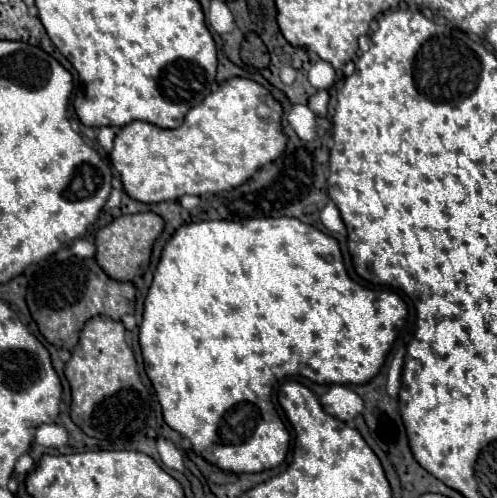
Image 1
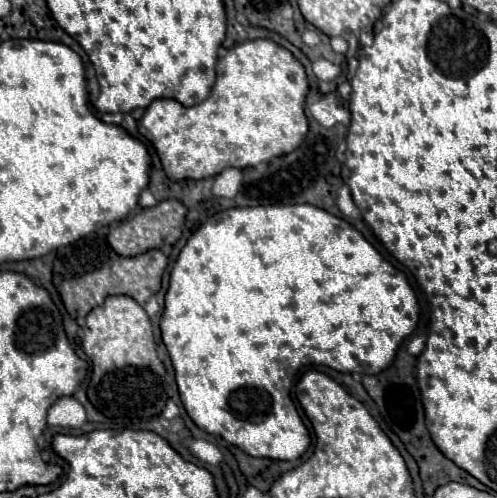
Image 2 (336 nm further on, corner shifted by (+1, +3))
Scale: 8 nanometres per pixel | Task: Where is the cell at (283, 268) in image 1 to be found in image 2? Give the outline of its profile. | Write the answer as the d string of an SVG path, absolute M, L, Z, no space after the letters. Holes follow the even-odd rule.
M309 203L257 205L257 207L233 207L215 213L213 217L207 219L205 225L199 227L197 233L193 233L193 237L181 249L171 271L169 291L165 295L165 311L161 319L161 333L163 333L163 343L175 367L175 381L179 387L181 401L197 427L205 429L211 435L223 437L227 443L237 445L239 449L243 449L253 457L293 461L299 459L311 445L309 431L301 421L289 393L295 373L307 365L327 365L343 373L379 373L393 361L397 347L403 343L403 339L407 339L415 331L417 321L419 321L419 305L407 277L395 275L395 267L389 261L385 261L381 253L351 223Z

